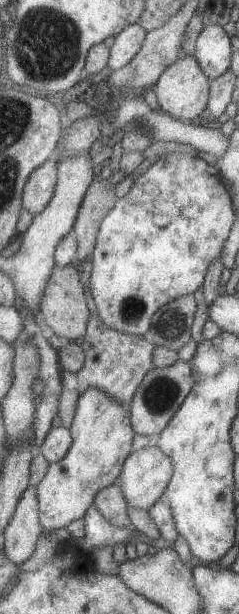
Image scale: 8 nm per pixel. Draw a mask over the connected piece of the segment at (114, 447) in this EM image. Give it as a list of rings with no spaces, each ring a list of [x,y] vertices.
[[[95,387],[81,394],[70,428],[71,448],[60,461],[49,463],[46,475],[36,488],[40,526],[50,530],[60,529],[75,520],[84,519],[89,507],[94,505],[97,493],[117,483],[123,463],[133,453],[132,442],[135,434],[129,410],[123,408],[116,400]]]

